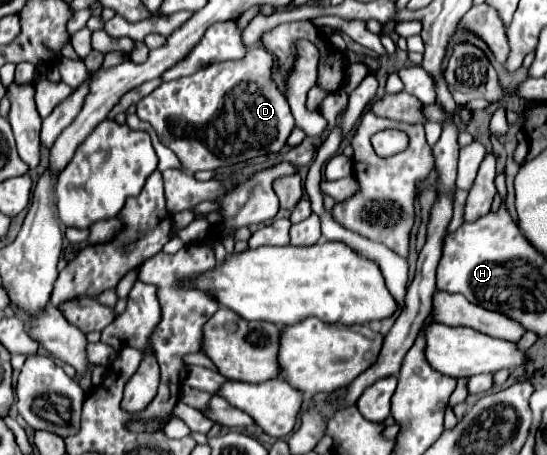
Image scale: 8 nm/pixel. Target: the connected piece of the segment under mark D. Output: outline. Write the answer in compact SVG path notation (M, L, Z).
M249 49L243 59L213 63L185 79L163 83L159 89L139 101L139 119L149 121L159 141L181 161L183 169L197 173L203 169L225 169L261 155L279 153L279 141L287 141L295 121L285 95L273 81L275 57L265 49Z

